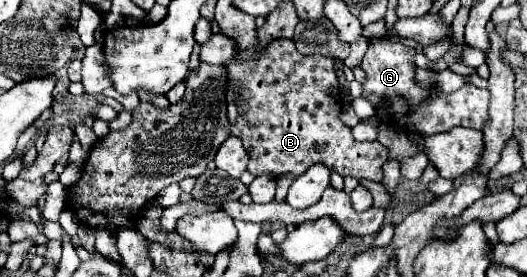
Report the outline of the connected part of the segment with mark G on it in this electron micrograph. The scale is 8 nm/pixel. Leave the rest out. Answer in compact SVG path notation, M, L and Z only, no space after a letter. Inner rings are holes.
M387 38L371 40L369 48L365 52L361 68L367 72L365 86L365 98L375 108L389 108L393 122L401 128L415 128L415 134L421 138L447 132L455 126L467 126L481 130L487 120L487 108L489 108L489 92L475 88L473 84L463 84L453 94L439 94L437 88L421 88L415 84L415 50L405 48L399 42L391 42Z

